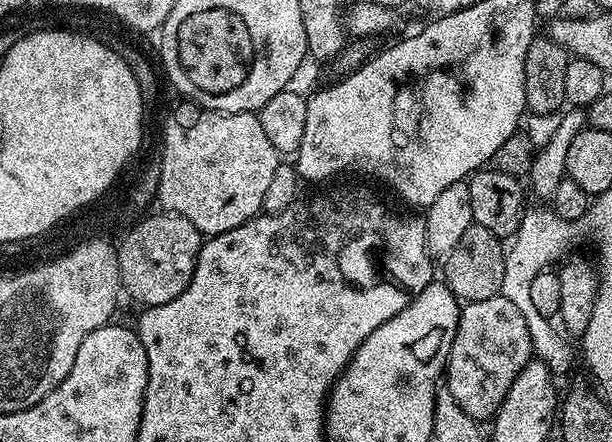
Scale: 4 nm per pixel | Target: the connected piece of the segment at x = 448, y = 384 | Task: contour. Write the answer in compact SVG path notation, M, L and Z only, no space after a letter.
M503 293L489 296L489 300L466 303L459 311L457 336L453 336L447 357L445 388L470 418L494 419L513 380L517 380L521 368L525 368L525 364L532 361L532 358L525 317Z

